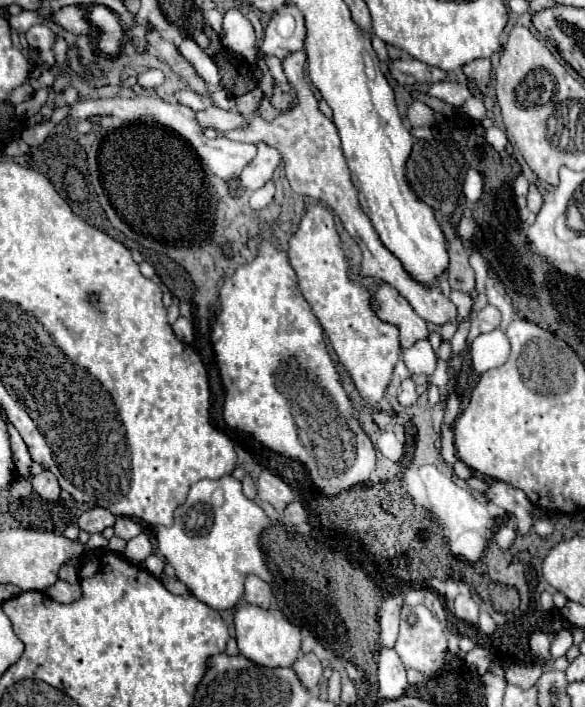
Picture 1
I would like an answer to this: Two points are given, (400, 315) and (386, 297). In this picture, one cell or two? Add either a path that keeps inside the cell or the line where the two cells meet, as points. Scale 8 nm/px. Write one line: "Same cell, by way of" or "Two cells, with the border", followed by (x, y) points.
Same cell, by way of (396, 306)

